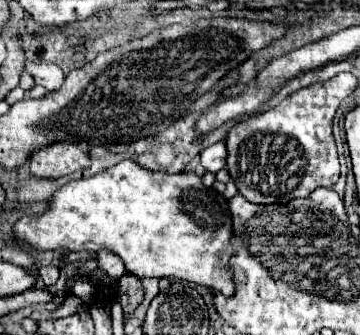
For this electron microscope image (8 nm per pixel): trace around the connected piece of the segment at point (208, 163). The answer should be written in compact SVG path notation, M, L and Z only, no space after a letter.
M219 141L219 143L201 151L201 165L211 173L217 173L219 169L223 169L225 159L227 159L227 149L225 149L223 141Z

